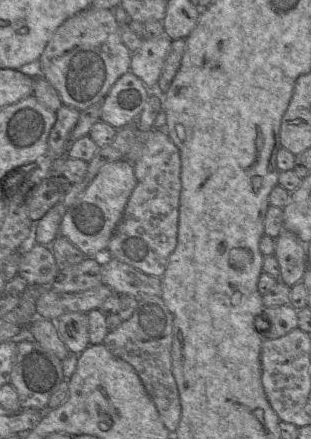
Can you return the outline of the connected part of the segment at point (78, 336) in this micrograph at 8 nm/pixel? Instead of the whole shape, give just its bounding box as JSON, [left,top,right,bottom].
[56,312,89,354]

